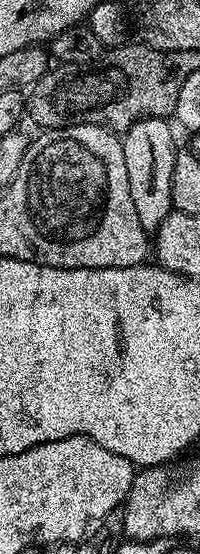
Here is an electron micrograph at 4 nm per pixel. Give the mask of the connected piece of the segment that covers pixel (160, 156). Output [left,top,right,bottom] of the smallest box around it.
[122,119,177,233]

